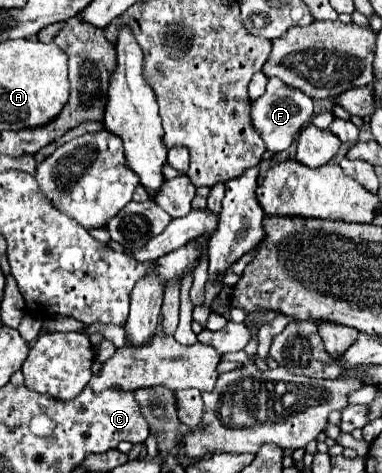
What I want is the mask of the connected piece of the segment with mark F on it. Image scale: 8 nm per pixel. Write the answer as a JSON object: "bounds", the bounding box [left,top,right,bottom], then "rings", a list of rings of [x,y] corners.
{"bounds":[251,77,313,153],"rings":[[[275,77],[269,79],[269,87],[267,87],[265,95],[251,103],[253,127],[255,127],[255,131],[259,131],[263,143],[267,145],[267,151],[271,151],[271,153],[285,151],[293,143],[297,131],[301,131],[301,127],[309,121],[311,113],[313,113],[311,97],[307,97],[303,91],[289,87],[287,83],[283,83],[281,79],[275,79]]]}

